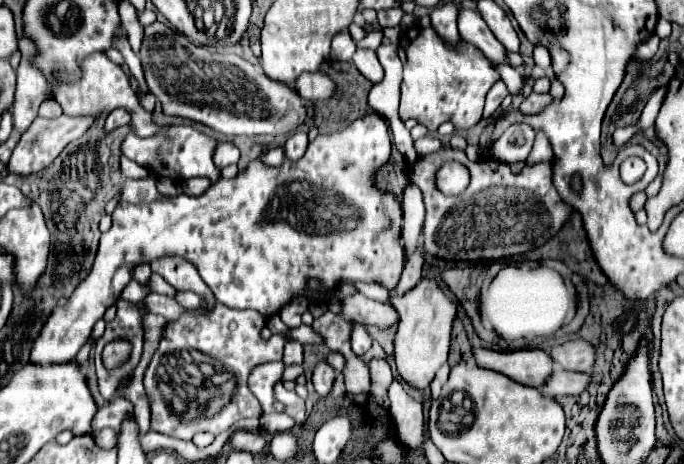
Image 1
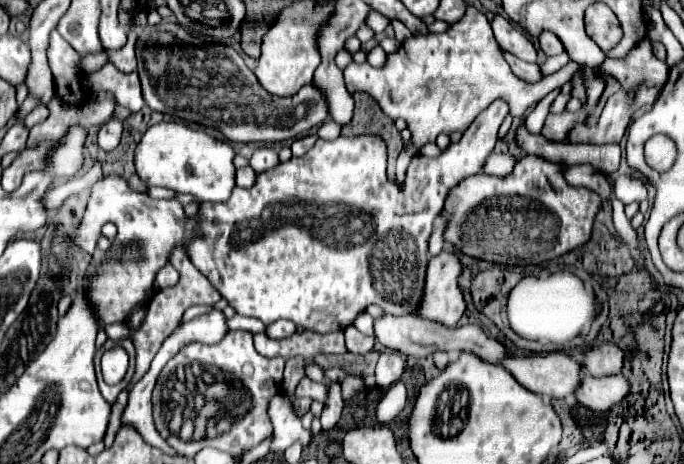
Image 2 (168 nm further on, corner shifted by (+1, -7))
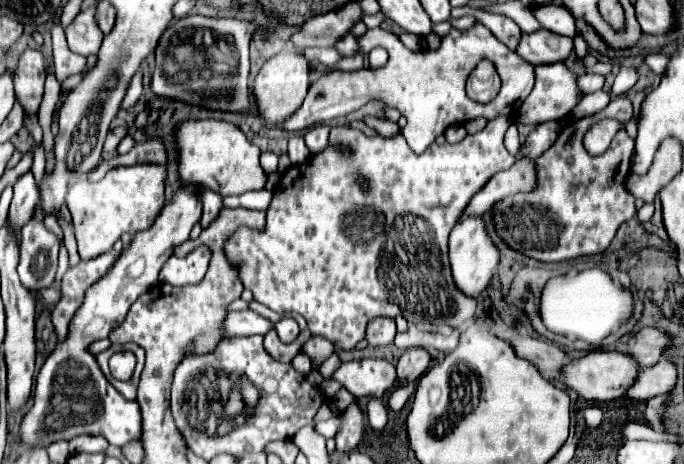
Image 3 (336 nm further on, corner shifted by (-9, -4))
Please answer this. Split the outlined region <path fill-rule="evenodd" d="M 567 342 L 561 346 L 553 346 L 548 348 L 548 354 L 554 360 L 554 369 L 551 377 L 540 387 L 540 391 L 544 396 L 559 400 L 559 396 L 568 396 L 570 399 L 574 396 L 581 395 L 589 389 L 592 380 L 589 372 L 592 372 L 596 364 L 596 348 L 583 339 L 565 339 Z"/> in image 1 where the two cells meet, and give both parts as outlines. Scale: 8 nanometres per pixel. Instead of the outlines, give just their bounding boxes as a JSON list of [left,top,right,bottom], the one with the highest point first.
[[548,339,596,372],[540,363,592,400]]

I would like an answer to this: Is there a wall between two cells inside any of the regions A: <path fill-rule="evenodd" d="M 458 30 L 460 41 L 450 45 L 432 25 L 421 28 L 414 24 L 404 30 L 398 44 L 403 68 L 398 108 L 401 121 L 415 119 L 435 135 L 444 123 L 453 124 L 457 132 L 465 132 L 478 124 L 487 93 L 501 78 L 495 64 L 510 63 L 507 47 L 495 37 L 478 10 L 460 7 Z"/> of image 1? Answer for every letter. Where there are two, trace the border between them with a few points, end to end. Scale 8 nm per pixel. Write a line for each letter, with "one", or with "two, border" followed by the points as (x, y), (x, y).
A: two, border (460, 39), (463, 38), (476, 45), (494, 64)

